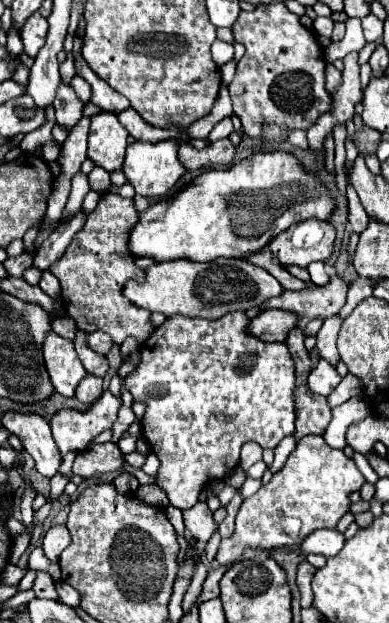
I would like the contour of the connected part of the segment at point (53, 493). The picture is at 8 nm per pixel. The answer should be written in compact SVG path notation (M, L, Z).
M54 475L52 479L50 479L50 483L52 483L52 489L50 489L50 499L56 499L62 491L64 491L64 487L66 487L66 483L68 483L70 479L68 477L64 477L64 475Z

